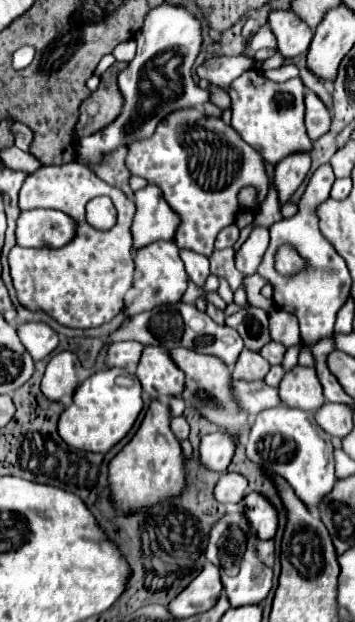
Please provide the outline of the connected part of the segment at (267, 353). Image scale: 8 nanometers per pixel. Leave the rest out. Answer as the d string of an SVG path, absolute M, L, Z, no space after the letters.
M270 341L262 351L260 355L270 363L270 365L280 365L282 359L284 359L284 353L286 353L286 347L282 343L276 343L276 341Z

